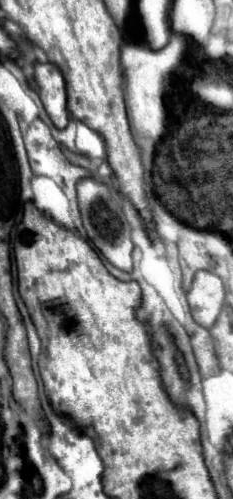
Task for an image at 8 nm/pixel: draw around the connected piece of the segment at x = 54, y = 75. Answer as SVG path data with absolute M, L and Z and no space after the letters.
M47 62L35 64L35 82L39 86L39 98L55 124L55 128L65 128L69 124L69 112L67 112L67 92L65 92L65 78L61 70Z

